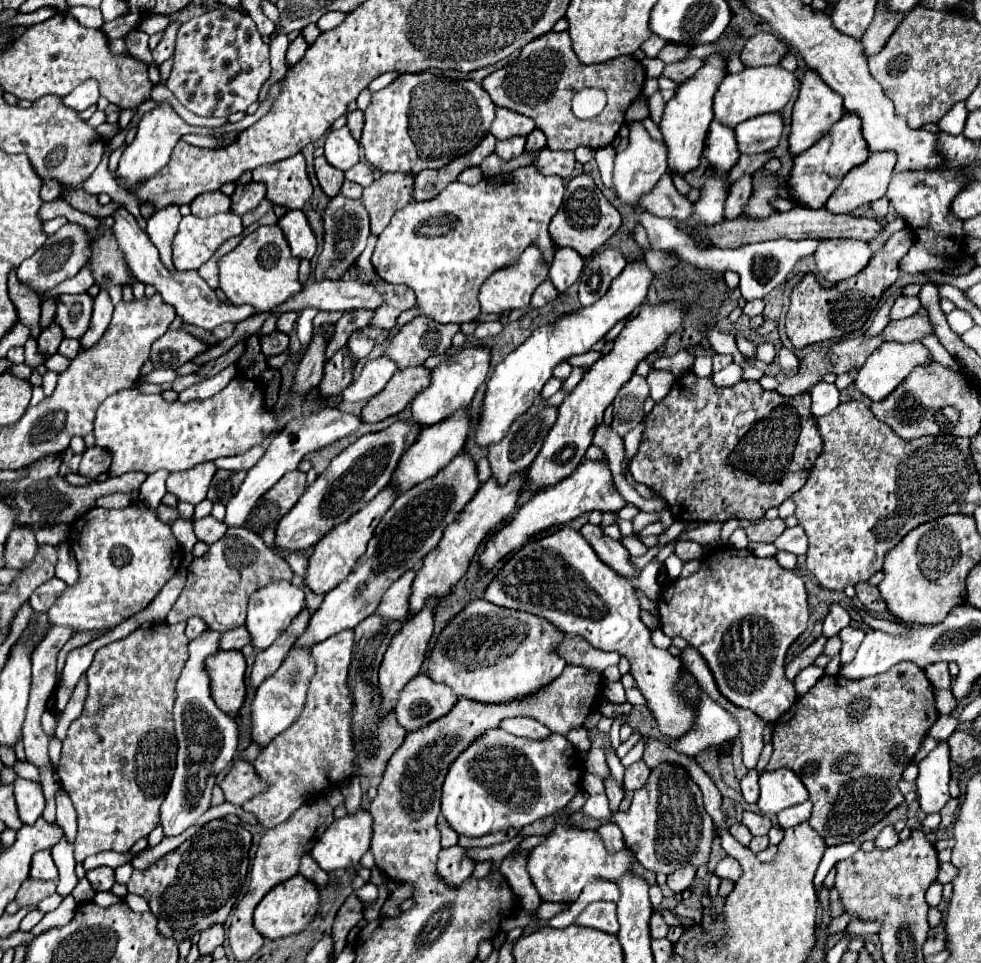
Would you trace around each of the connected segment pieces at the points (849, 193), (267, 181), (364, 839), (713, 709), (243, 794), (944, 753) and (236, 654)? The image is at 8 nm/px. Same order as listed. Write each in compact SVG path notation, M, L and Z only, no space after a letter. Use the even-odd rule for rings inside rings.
M872 153L862 165L848 171L840 187L830 195L826 207L830 213L852 213L856 207L884 197L896 167L896 153Z
M302 153L256 167L252 171L252 179L266 185L266 197L274 205L284 205L288 209L302 209L312 195L312 183L308 179Z
M366 809L334 819L310 851L312 857L316 857L324 871L356 867L360 857L370 849L372 823L374 819Z
M702 693L702 703L698 707L698 717L692 729L684 737L680 737L676 745L670 747L694 757L698 755L698 751L710 745L720 745L736 737L738 737L736 719L728 711L724 711L718 703L714 703L706 693Z
M234 759L232 769L228 771L228 775L220 783L220 787L226 795L226 801L230 801L232 805L242 805L248 799L256 797L258 793L266 791L268 783L256 773L256 769L250 761Z
M942 741L918 765L920 775L916 779L916 793L924 813L940 811L950 799L950 791L948 791L950 765L948 763L950 763L950 749L948 749L948 743Z
M220 651L208 659L212 671L212 697L222 711L236 715L246 701L246 659L242 651Z

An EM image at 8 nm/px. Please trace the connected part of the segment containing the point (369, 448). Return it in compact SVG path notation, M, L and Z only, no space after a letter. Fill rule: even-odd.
M396 421L382 431L362 435L356 443L346 447L338 457L332 459L328 469L312 485L306 487L304 495L292 507L292 511L282 517L276 527L276 545L290 551L306 549L310 545L316 545L334 525L354 515L360 507L364 507L366 501L374 499L378 491L388 485L400 457L410 445L416 443L420 431L422 427L414 421Z

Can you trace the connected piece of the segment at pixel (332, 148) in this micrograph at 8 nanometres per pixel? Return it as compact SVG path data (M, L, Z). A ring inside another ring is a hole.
M342 127L338 131L330 131L324 145L324 155L330 165L334 165L340 171L348 171L360 161L360 145L350 135L348 127Z

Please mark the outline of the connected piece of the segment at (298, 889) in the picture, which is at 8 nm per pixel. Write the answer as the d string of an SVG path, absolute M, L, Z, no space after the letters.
M294 875L288 879L288 883L280 883L280 887L274 887L264 897L264 903L256 907L254 911L254 927L264 935L266 939L282 939L296 933L302 933L318 913L320 905L320 889L310 879L304 879L302 875Z

